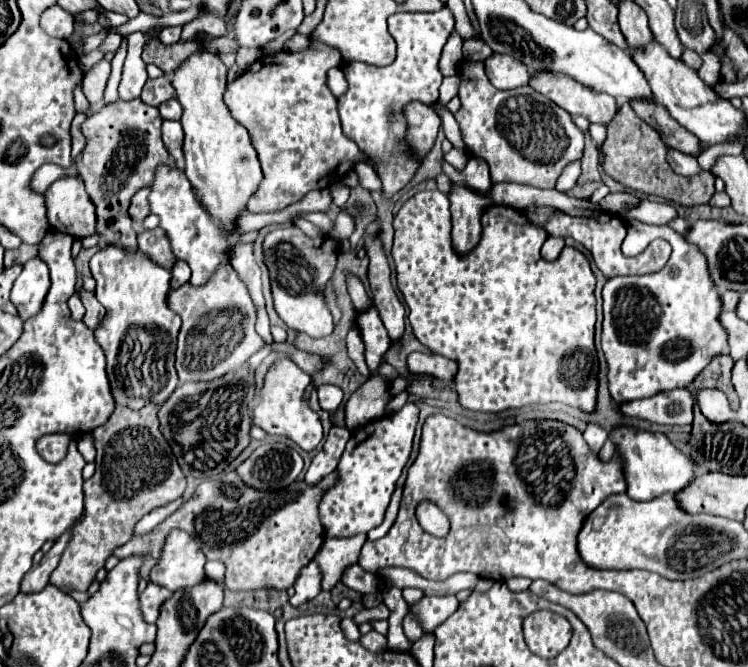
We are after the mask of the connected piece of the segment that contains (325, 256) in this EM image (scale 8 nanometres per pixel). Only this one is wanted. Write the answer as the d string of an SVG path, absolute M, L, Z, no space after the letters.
M297 226L273 230L263 240L263 254L269 268L275 312L291 330L305 332L311 338L329 336L335 328L333 317L323 302L323 288L337 264L335 246L337 244L333 238L319 236L317 240L311 240Z

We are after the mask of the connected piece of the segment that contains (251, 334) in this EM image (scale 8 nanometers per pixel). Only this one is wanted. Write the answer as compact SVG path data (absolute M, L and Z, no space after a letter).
M229 262L221 264L203 286L191 286L187 282L171 290L167 308L183 320L175 362L179 382L209 382L221 378L227 372L239 370L247 358L265 346L263 338L255 332L255 306Z

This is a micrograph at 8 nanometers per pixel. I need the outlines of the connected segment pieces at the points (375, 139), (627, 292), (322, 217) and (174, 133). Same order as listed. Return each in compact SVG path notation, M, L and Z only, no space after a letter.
M443 8L439 12L429 12L429 14L411 14L411 12L397 12L393 16L389 16L389 34L395 38L397 42L397 58L393 64L377 68L365 62L349 62L343 66L343 72L347 76L349 82L349 90L345 96L339 98L339 112L341 112L341 120L343 120L343 132L347 138L351 138L353 142L357 142L357 146L369 156L373 158L373 162L377 162L377 172L381 176L383 182L383 198L389 200L393 198L417 172L419 164L417 160L413 160L411 156L405 156L403 148L403 140L401 136L405 134L405 118L401 108L411 102L411 100L419 100L423 104L431 104L439 98L439 86L441 86L441 70L437 68L439 58L441 58L441 48L445 46L445 40L451 36L453 32L453 14L449 8Z
M637 220L629 222L623 244L627 246L627 254L639 254L655 238L667 240L673 248L671 260L665 264L663 270L645 276L613 276L603 286L605 320L603 320L601 346L609 362L609 374L607 374L609 392L617 404L649 398L663 390L685 388L711 362L713 356L723 354L727 350L727 334L719 324L721 300L709 276L705 256L681 234L673 232L669 226L653 226Z
M301 212L301 214L295 214L293 220L291 220L291 224L295 224L297 218L305 218L305 220L313 222L313 224L319 226L325 234L327 234L327 232L331 230L331 226L333 226L333 222L331 222L331 220L327 218L327 214L323 214L323 212L313 212L313 214L311 214L311 212L309 212L309 214L303 214L303 212Z
M163 120L161 126L161 134L163 134L163 142L167 152L175 158L175 162L183 168L183 150L181 150L181 140L183 140L183 128L179 122L171 122L171 120Z

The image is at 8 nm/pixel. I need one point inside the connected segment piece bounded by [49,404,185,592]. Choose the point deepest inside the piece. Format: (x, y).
(136, 471)

